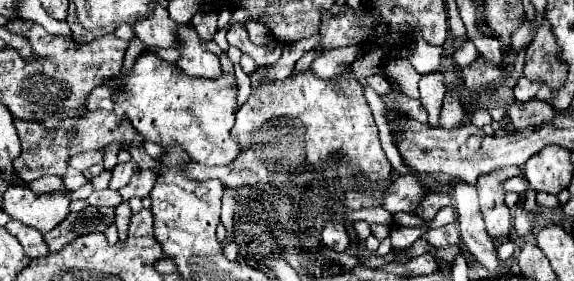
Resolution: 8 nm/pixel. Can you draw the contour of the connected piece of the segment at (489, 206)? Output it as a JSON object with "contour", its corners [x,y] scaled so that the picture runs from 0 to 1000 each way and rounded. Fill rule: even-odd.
{"contour":[[[878,594],[854,609],[847,623],[836,623],[829,644],[833,701],[836,701],[836,744],[843,765],[847,822],[857,851],[882,851],[892,815],[892,765],[889,744],[878,722],[878,637],[906,623],[909,594]]]}

